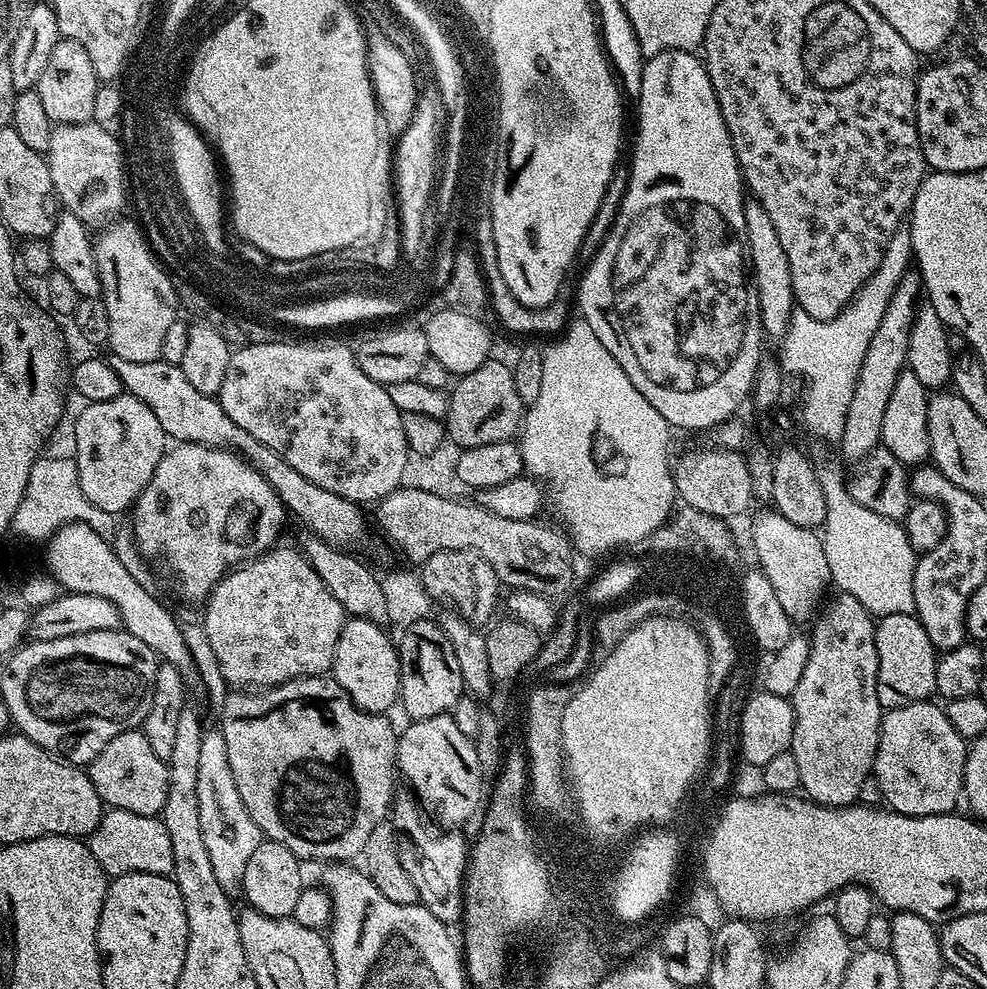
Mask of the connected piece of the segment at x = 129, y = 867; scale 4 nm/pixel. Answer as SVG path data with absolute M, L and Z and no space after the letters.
M108 808L100 817L98 826L87 836L86 843L90 854L94 854L98 866L102 866L109 878L135 872L166 876L174 866L174 849L170 843L170 834L166 834L163 820L155 816L130 814L130 810Z

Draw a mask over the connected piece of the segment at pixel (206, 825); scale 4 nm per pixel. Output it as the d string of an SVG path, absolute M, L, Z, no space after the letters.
M212 726L205 731L202 738L202 751L198 761L198 819L202 822L202 842L206 842L206 851L210 854L210 863L214 866L214 878L218 878L222 890L232 894L243 885L246 874L246 862L258 850L262 833L250 818L246 806L242 806L242 798L238 794L238 786L234 786L234 774L230 774L230 762L226 758L226 742L222 738L219 727Z

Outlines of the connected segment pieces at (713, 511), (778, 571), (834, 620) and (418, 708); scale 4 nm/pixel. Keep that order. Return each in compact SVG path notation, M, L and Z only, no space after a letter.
M711 447L688 452L681 456L677 464L675 461L673 476L676 493L687 507L720 519L732 520L754 502L748 461L743 453L735 449Z
M775 510L762 513L752 524L752 548L760 559L759 571L766 574L782 610L794 622L811 621L825 599L824 591L830 588L830 567L823 546L823 539L813 529L794 526Z
M840 592L830 600L819 609L811 625L810 658L806 658L806 670L798 682L798 690L794 690L790 697L794 710L790 751L798 762L803 795L817 804L825 804L827 808L846 808L857 803L862 782L873 775L880 741L882 709L878 702L876 620L862 602L849 593Z
M425 618L405 627L398 636L400 653L400 699L409 721L451 713L454 702L465 695L462 672L449 638L435 619Z

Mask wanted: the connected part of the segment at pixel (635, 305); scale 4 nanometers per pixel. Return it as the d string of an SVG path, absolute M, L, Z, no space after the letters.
M666 50L656 56L647 57L644 61L642 86L638 97L640 103L640 133L636 136L636 153L632 156L632 173L628 176L628 189L620 200L620 209L616 212L616 221L608 232L608 237L600 244L596 257L588 264L584 277L580 280L579 315L594 330L594 338L610 350L614 362L626 370L626 378L666 418L673 429L676 428L709 428L715 429L725 420L733 419L740 408L740 403L749 399L754 382L756 367L762 355L760 340L760 311L756 285L750 282L750 261L748 243L746 242L746 218L744 201L746 185L742 179L740 163L734 154L722 110L716 101L716 91L710 82L710 74L704 69L703 59L695 51Z

